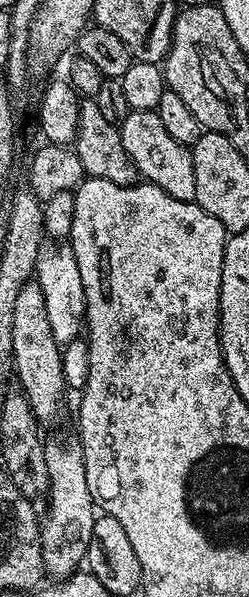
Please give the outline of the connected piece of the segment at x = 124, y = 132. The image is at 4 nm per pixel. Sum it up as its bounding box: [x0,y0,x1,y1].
[119,110,197,201]

